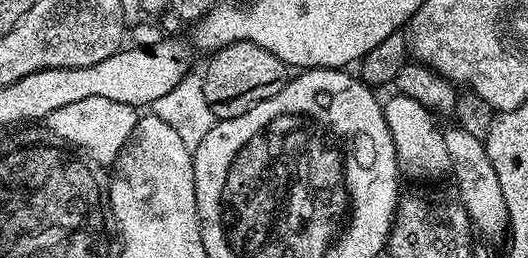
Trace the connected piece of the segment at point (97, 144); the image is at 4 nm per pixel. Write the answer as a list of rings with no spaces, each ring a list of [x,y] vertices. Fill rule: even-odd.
[[[88,96],[88,100],[76,100],[76,104],[64,104],[64,108],[56,108],[56,112],[46,117],[44,126],[51,134],[65,138],[73,146],[87,151],[92,160],[101,166],[110,168],[118,161],[118,154],[138,127],[139,117],[139,111],[133,106],[116,100],[104,100],[104,96]]]

